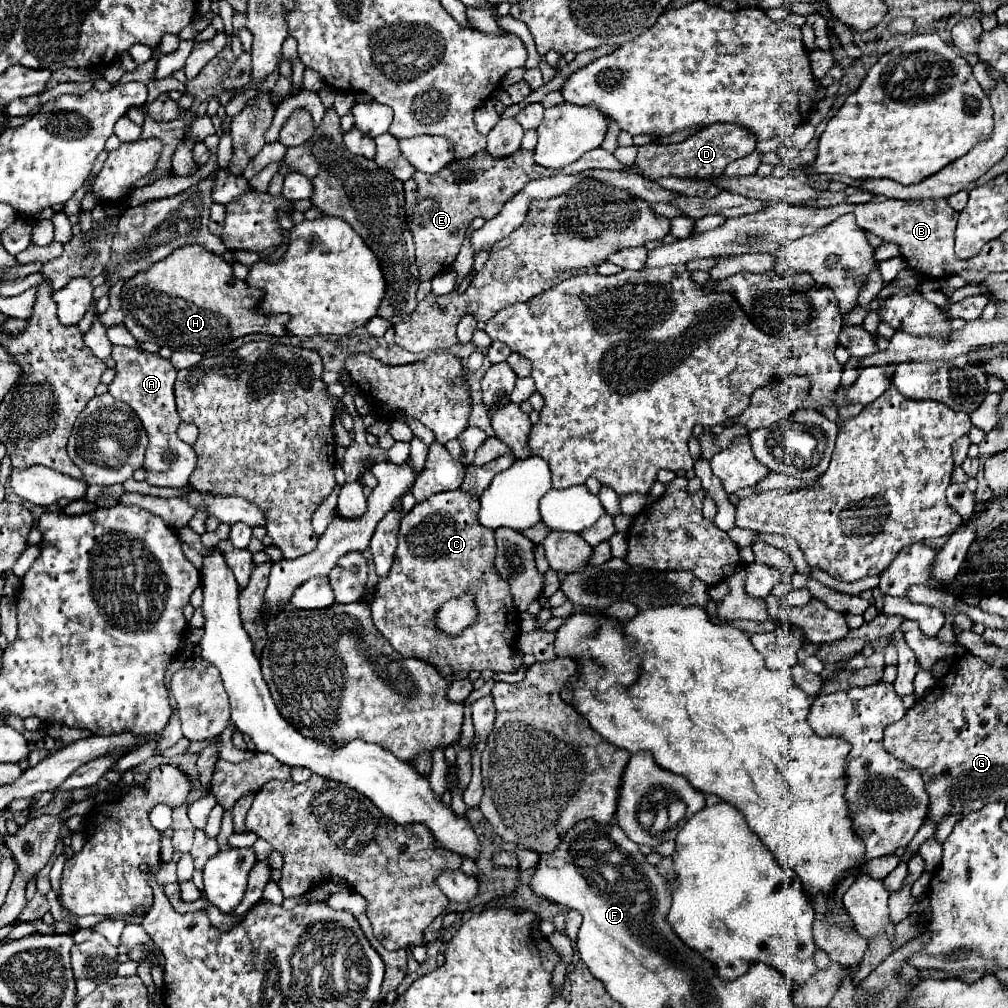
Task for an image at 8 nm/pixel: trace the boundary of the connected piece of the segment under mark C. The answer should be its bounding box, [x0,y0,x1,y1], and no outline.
[370,490,518,676]

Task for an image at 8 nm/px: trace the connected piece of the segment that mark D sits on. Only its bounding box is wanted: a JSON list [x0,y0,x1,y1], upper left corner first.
[636,124,756,180]

